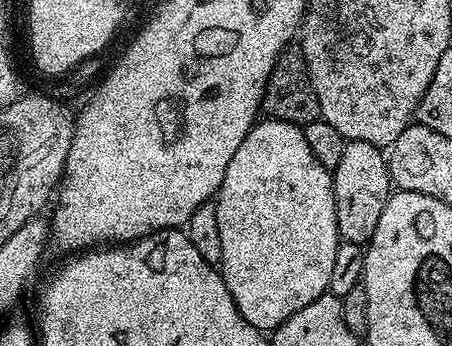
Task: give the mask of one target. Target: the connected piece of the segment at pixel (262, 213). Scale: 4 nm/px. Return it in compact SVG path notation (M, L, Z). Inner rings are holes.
M268 118L254 124L239 150L235 150L227 174L223 174L215 203L219 214L219 239L223 245L219 271L239 314L243 314L251 326L262 330L278 328L291 314L303 310L303 306L329 291L339 243L333 173L311 154L302 125Z

